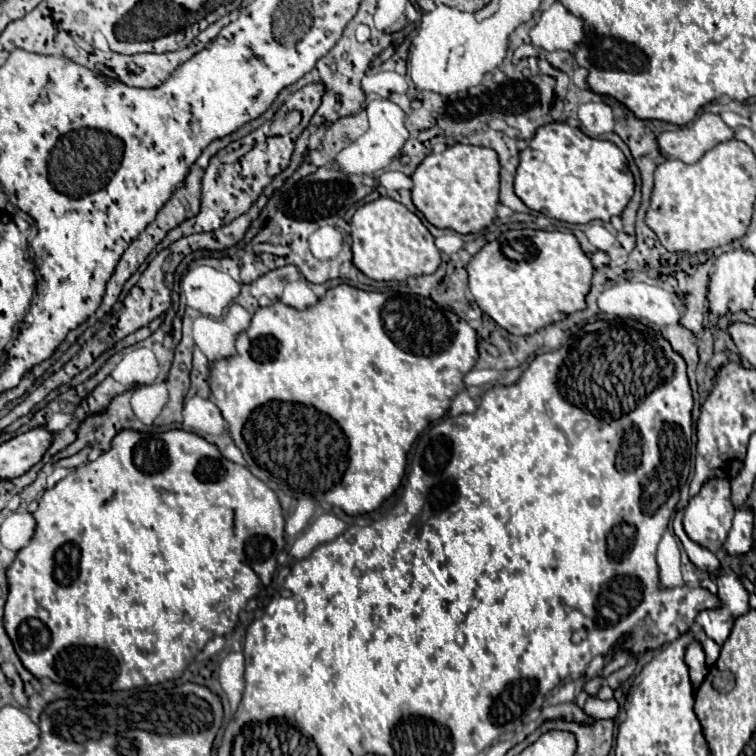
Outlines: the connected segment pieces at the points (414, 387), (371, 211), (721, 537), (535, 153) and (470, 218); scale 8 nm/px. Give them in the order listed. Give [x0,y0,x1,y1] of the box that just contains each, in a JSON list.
[[210,284,478,514],[350,198,440,282],[684,478,734,554],[514,122,634,222],[412,144,500,234]]

